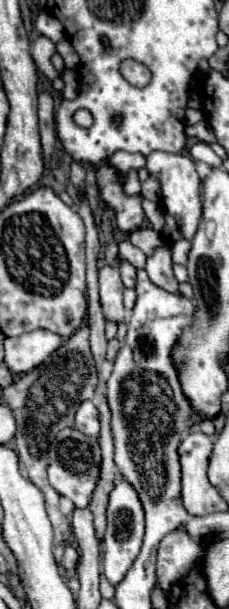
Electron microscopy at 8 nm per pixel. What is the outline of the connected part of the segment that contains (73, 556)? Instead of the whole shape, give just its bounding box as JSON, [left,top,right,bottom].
[62,545,78,571]

